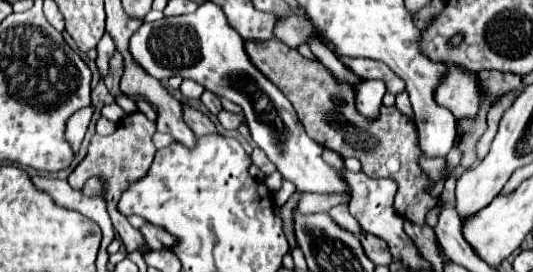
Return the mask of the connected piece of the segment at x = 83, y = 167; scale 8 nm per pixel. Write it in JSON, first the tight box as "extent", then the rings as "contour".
{"extent":[67,112,155,252],"contour":[[[133,112],[133,114],[125,116],[123,120],[119,120],[117,130],[111,136],[99,136],[99,134],[93,136],[93,140],[88,146],[87,156],[81,160],[81,164],[67,178],[67,182],[75,190],[81,190],[89,176],[101,176],[105,180],[105,184],[107,184],[107,194],[105,194],[107,210],[109,210],[109,216],[113,220],[115,232],[121,236],[129,252],[133,252],[135,248],[141,248],[143,252],[147,252],[147,244],[145,244],[141,232],[129,224],[127,216],[123,216],[117,210],[117,202],[119,202],[123,190],[127,190],[135,180],[141,180],[147,174],[147,168],[151,166],[153,156],[155,156],[155,146],[151,140],[153,134],[155,134],[155,122],[151,122],[145,114]]]}

